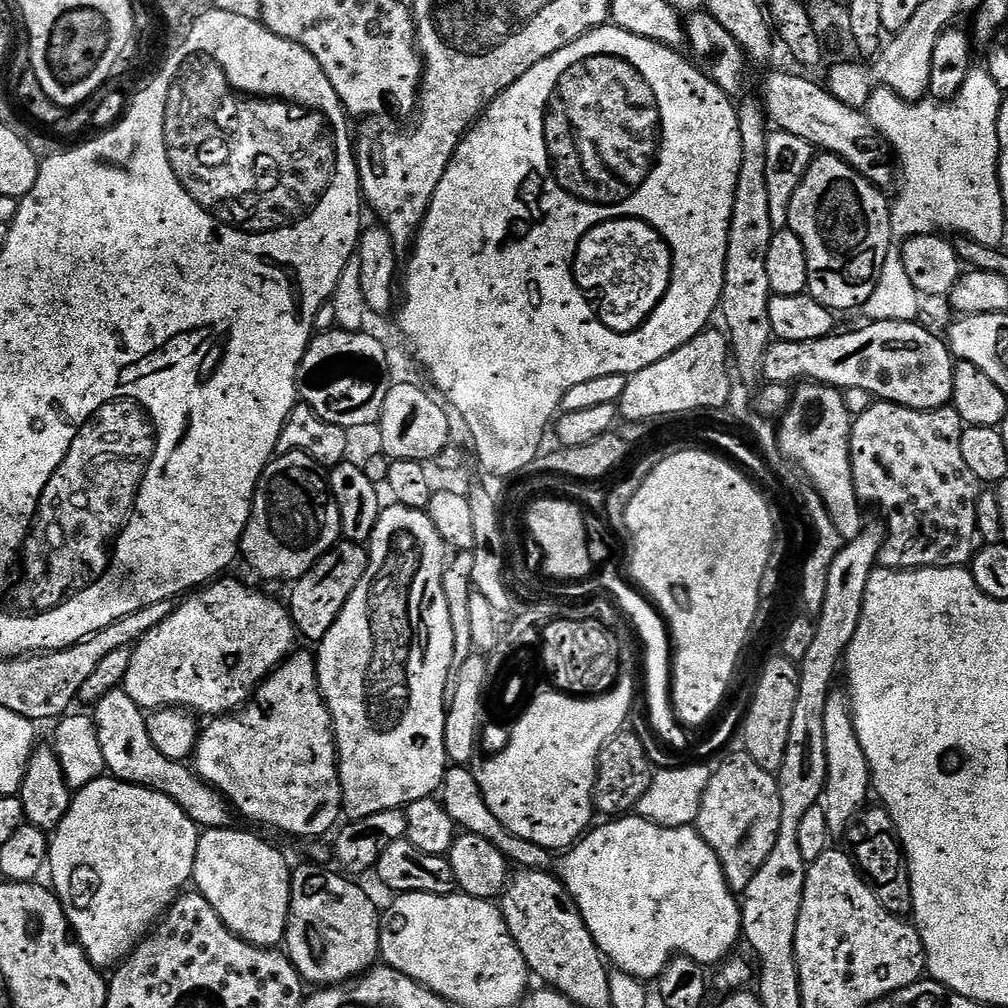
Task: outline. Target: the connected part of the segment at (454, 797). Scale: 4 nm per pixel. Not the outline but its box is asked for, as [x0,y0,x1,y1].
[438,767,553,870]

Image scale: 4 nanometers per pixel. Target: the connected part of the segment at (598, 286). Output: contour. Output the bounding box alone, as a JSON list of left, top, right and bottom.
[572,220,672,332]

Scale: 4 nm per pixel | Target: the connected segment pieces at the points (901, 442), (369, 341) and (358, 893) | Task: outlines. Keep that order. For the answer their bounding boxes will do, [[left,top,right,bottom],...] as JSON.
[[850,402,982,570],[296,330,389,430],[286,863,381,985]]

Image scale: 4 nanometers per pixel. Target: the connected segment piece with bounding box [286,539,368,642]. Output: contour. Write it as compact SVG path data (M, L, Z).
M341 539L308 573L291 585L292 601L287 601L286 607L292 614L297 633L303 639L304 636L313 642L324 639L338 614L342 614L342 606L346 606L350 594L354 594L354 586L362 582L367 565L368 548L352 540Z

